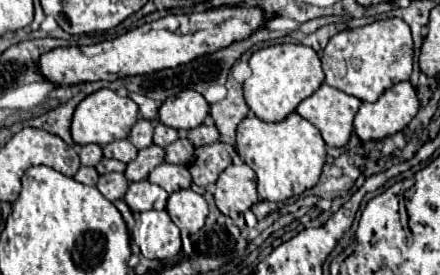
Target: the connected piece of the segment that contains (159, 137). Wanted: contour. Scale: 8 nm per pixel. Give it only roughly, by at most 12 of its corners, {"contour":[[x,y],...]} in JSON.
{"contour":[[163,125],[155,127],[153,143],[159,147],[177,141],[177,131]]}

